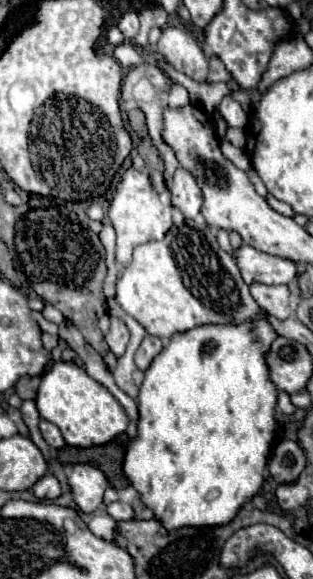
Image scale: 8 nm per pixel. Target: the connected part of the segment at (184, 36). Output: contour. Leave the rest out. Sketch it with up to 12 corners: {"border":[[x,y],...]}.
{"border":[[168,26],[156,46],[194,82],[208,76],[208,60],[192,32]]}

